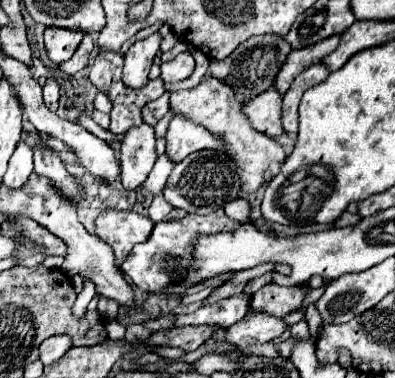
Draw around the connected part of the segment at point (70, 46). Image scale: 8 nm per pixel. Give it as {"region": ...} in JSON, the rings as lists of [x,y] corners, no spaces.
{"region":[[[47,28],[45,30],[45,48],[51,62],[61,64],[73,56],[77,46],[81,44],[85,32],[67,30],[67,28]]]}

